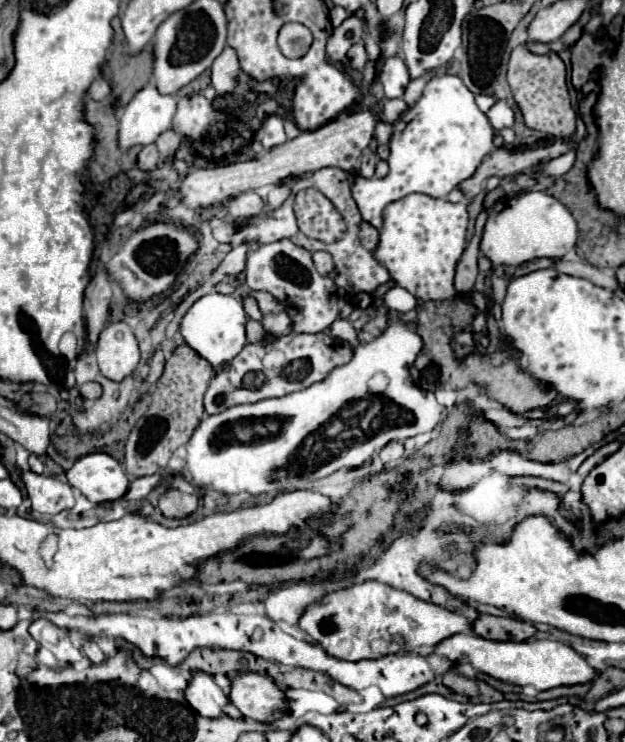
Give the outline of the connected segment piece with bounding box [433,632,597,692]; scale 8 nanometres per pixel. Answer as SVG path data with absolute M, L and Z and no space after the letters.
M473 632L469 634L455 634L451 638L441 640L433 654L447 658L455 664L471 664L477 672L489 674L501 682L509 682L515 686L535 686L539 692L551 690L557 686L575 686L575 684L589 684L597 678L597 670L589 666L583 654L575 648L553 642L553 640L527 640L527 642L495 642L481 638Z

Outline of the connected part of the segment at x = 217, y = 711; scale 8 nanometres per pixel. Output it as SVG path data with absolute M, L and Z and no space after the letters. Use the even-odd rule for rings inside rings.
M205 672L193 674L193 680L185 690L185 698L205 718L223 716L223 708L229 704L229 696L215 684L213 676Z

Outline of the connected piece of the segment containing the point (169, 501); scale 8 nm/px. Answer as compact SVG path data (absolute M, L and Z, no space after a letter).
M169 490L161 496L159 500L159 510L163 512L165 518L185 518L193 514L199 506L199 498L179 492L179 490Z

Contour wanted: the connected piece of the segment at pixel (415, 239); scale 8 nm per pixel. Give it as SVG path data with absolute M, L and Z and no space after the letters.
M412 193L391 202L383 210L383 228L373 256L383 264L391 280L421 300L447 300L457 292L453 288L455 266L467 246L467 204Z

